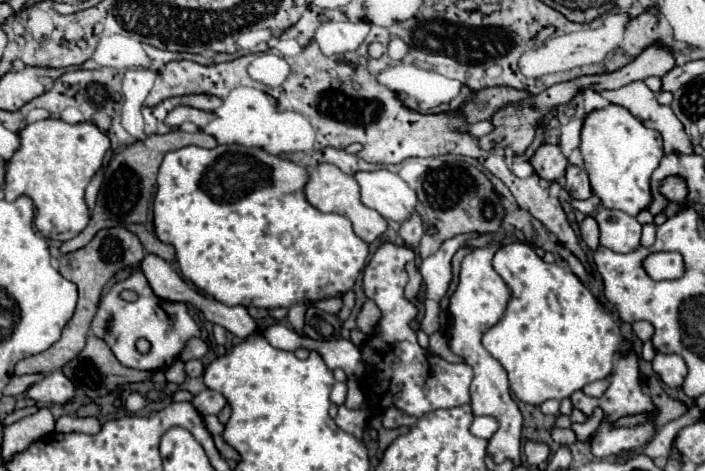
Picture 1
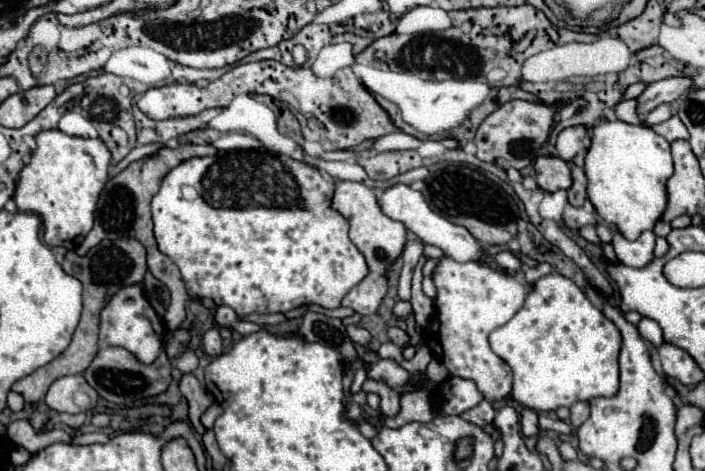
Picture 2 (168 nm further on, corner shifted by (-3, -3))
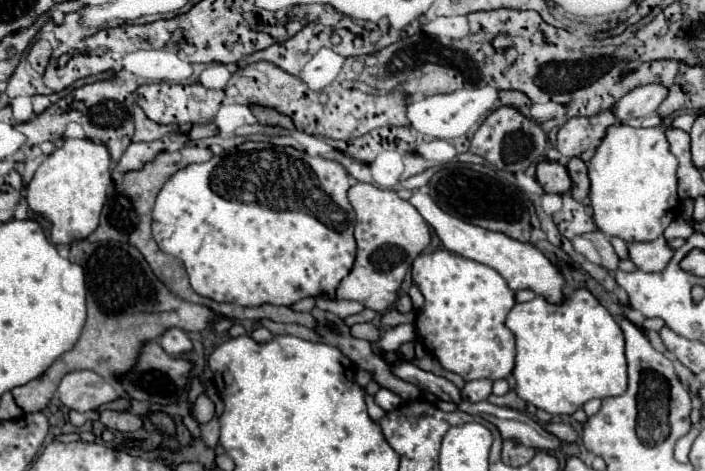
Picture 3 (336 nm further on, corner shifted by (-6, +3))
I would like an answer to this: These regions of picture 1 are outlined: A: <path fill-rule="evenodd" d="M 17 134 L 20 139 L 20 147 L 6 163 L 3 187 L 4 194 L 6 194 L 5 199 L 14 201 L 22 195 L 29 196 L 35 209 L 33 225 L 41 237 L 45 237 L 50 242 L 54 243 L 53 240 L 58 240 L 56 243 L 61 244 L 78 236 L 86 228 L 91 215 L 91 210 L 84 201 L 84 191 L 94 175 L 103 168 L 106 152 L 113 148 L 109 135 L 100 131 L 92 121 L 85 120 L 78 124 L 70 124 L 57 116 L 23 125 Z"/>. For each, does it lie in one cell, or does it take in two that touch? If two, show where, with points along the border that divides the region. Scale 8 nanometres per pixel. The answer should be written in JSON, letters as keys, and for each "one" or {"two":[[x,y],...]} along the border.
{"A":"one"}

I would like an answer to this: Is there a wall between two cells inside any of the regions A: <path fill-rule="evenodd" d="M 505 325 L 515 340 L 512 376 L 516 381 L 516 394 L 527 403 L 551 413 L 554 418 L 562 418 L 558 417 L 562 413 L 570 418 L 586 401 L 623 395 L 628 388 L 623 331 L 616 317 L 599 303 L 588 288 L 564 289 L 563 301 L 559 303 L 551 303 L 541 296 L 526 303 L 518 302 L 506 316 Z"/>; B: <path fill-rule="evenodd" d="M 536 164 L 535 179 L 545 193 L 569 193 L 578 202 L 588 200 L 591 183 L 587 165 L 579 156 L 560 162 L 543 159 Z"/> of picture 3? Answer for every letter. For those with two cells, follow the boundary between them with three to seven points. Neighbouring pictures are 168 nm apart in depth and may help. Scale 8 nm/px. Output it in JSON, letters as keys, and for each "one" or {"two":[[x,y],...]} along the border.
{"A":"one","B":{"two":[[564,161],[564,166],[571,181],[569,192]]}}

